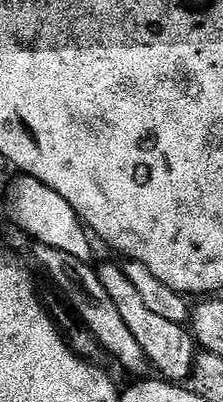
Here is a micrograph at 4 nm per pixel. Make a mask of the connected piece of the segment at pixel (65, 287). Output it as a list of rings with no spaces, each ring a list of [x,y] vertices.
[[[42,245],[34,248],[35,259],[47,270],[49,278],[55,282],[55,287],[67,298],[67,303],[79,314],[79,319],[84,328],[91,332],[95,342],[99,344],[104,352],[108,351],[131,377],[143,377],[148,374],[149,364],[141,345],[133,338],[133,333],[129,333],[125,320],[121,317],[121,312],[117,310],[117,305],[113,305],[113,297],[105,293],[105,285],[101,285],[99,272],[92,264],[85,259],[69,257],[56,247],[44,247]]]

